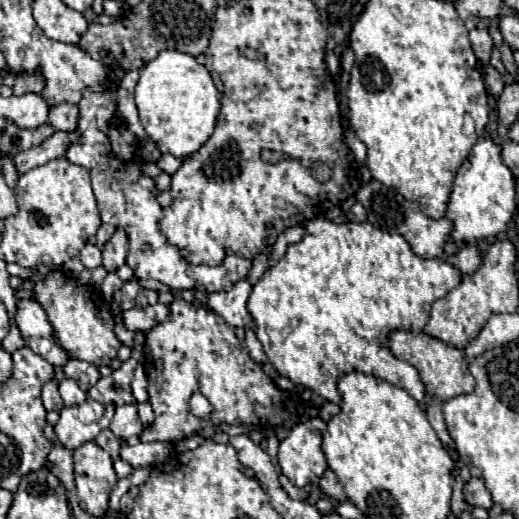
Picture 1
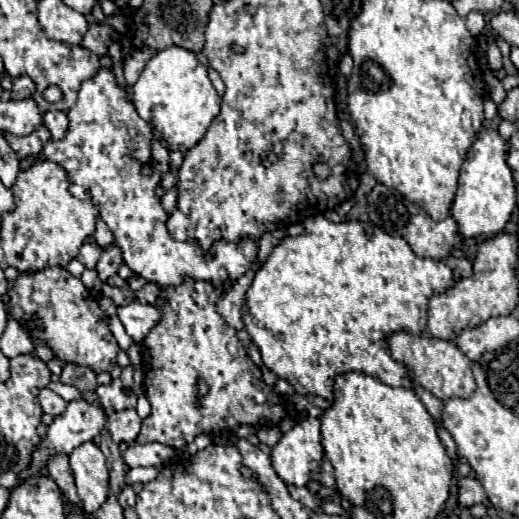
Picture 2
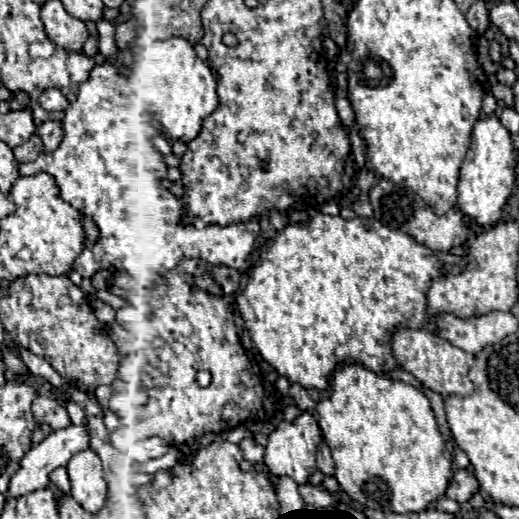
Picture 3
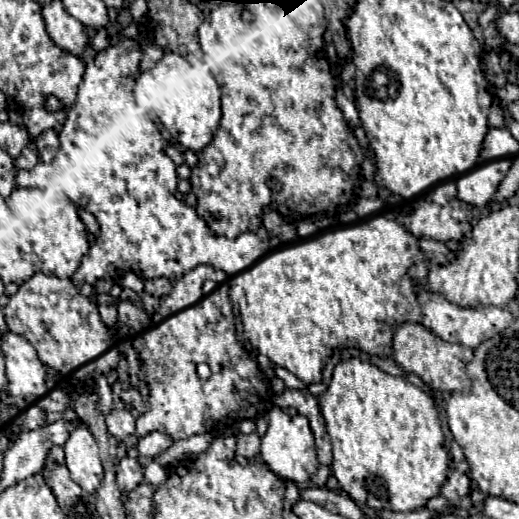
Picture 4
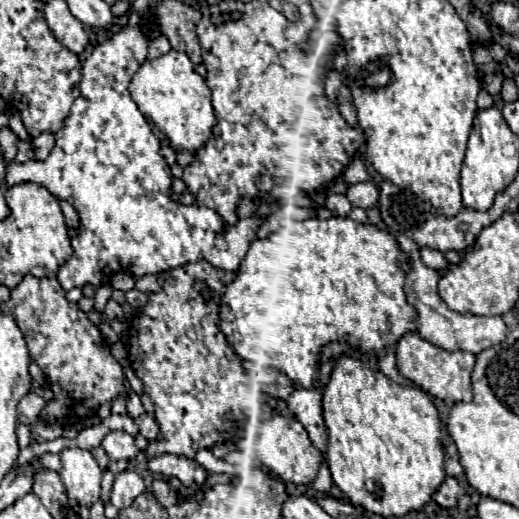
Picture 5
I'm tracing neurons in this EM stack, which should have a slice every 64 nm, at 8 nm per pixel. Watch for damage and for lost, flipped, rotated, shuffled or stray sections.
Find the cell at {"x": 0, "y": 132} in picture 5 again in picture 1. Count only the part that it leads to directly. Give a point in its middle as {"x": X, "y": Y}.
{"x": 29, "y": 112}

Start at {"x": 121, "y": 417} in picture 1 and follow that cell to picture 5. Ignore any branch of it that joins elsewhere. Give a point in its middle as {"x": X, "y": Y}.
{"x": 119, "y": 445}

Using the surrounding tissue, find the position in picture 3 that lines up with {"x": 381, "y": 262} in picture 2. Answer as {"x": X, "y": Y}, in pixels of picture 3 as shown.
{"x": 381, "y": 256}

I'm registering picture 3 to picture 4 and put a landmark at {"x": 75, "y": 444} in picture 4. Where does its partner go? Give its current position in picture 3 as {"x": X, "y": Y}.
{"x": 76, "y": 462}

